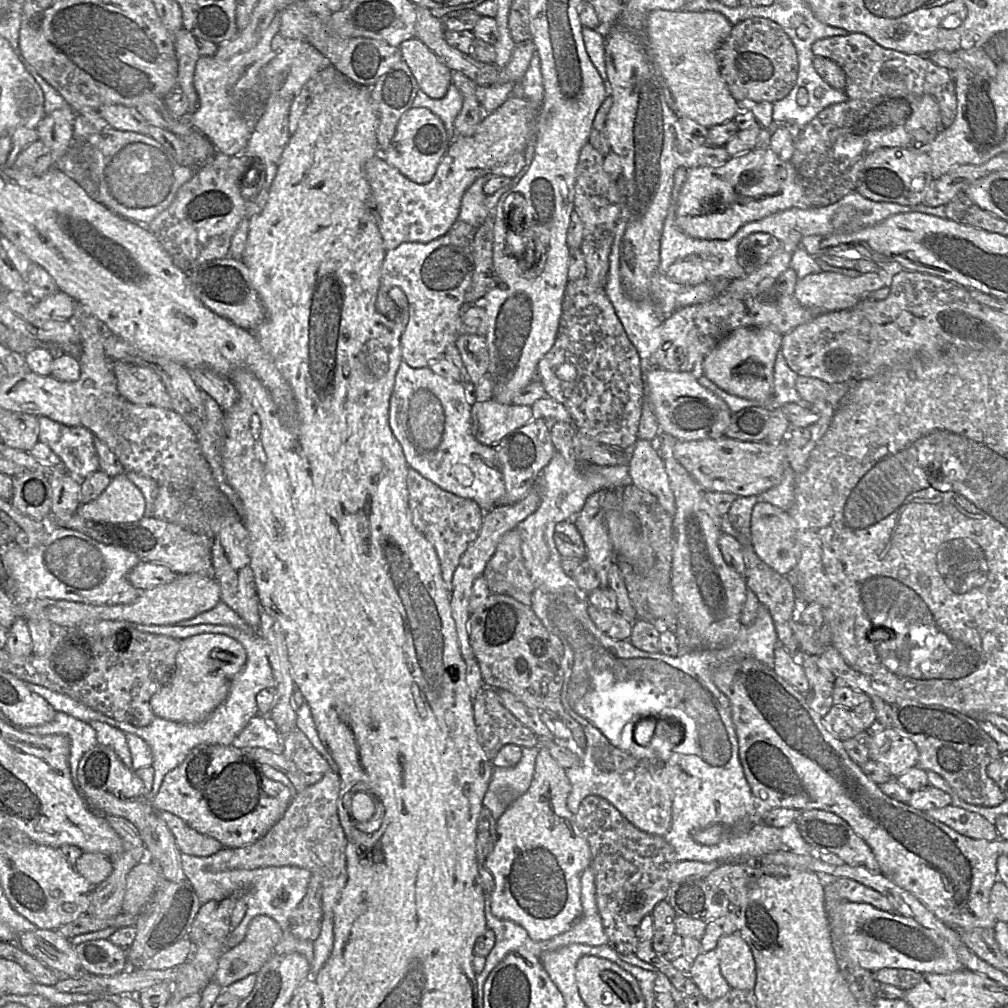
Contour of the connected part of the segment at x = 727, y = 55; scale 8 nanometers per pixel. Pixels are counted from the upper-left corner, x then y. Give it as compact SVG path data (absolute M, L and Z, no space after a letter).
M753 17L734 25L729 36L717 50L716 60L720 75L736 101L745 99L771 103L779 101L793 89L799 70L797 52L789 36L777 23L762 17Z

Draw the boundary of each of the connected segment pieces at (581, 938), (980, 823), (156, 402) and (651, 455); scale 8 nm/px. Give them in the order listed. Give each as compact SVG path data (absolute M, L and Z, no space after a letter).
M589 866L581 877L581 901L583 917L572 929L547 941L538 941L540 949L531 951L540 957L546 951L552 951L570 944L600 946L607 944L607 936L596 903L595 876Z
M956 806L931 809L926 812L957 833L978 840L994 841L999 835L995 826L981 815Z
M112 360L119 394L126 400L145 406L171 409L171 398L161 377L149 367Z
M645 439L637 440L628 456L628 465L632 483L654 495L673 517L676 512L675 497L655 443Z

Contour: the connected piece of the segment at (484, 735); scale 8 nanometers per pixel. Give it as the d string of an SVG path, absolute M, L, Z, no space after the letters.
M485 687L473 699L473 714L478 741L491 761L506 744L540 746L540 738L505 708L496 689Z

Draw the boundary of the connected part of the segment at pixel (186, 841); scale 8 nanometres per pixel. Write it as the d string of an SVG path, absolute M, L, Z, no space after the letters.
M158 811L158 815L173 834L176 844L182 853L205 857L216 854L223 848L217 839L199 833L175 814L168 811Z

